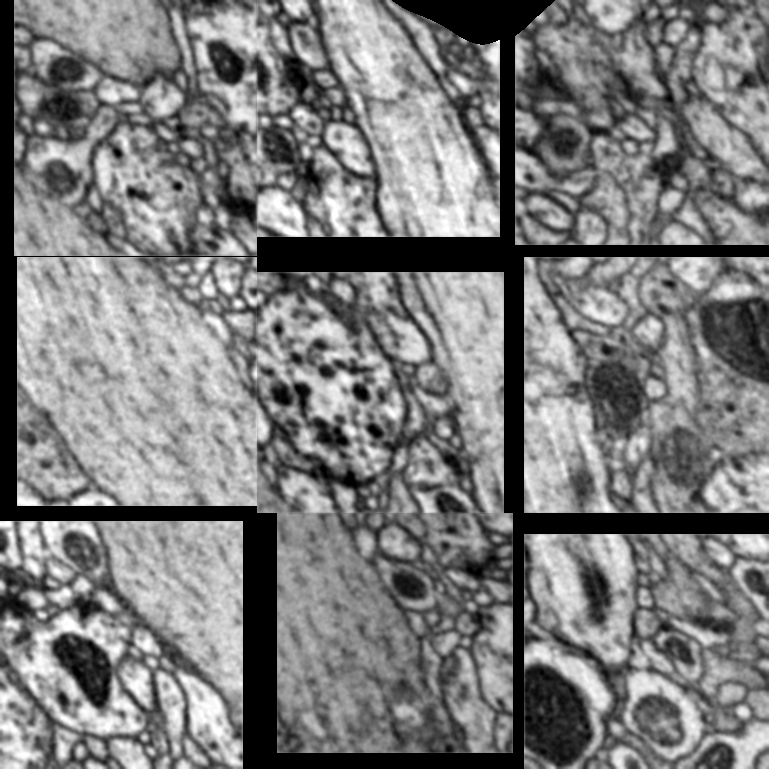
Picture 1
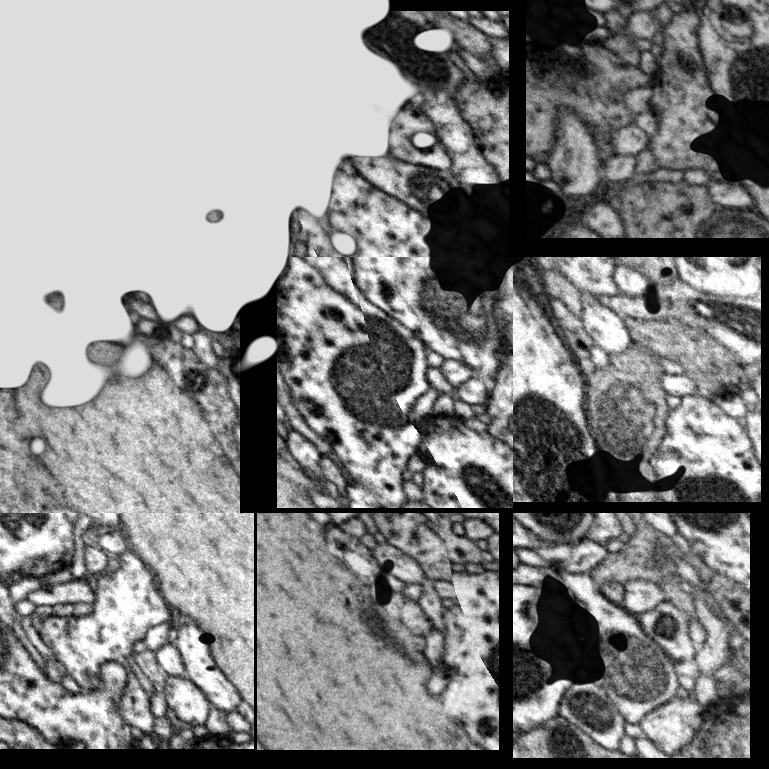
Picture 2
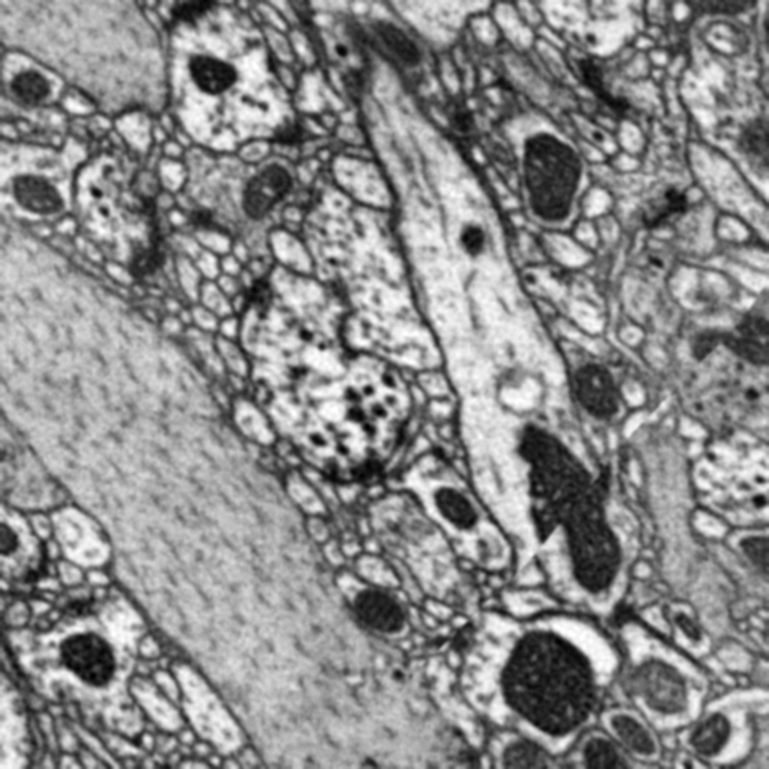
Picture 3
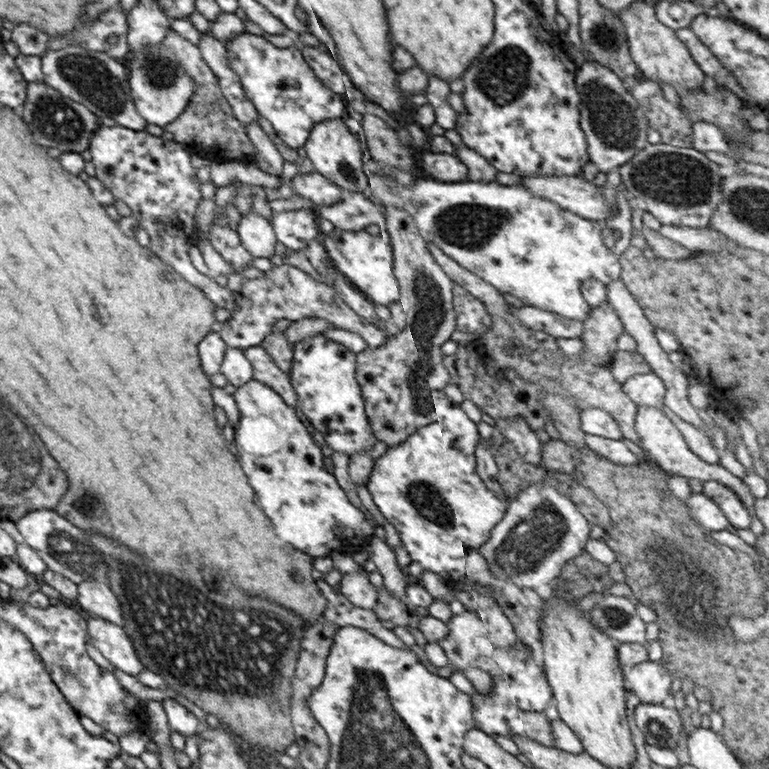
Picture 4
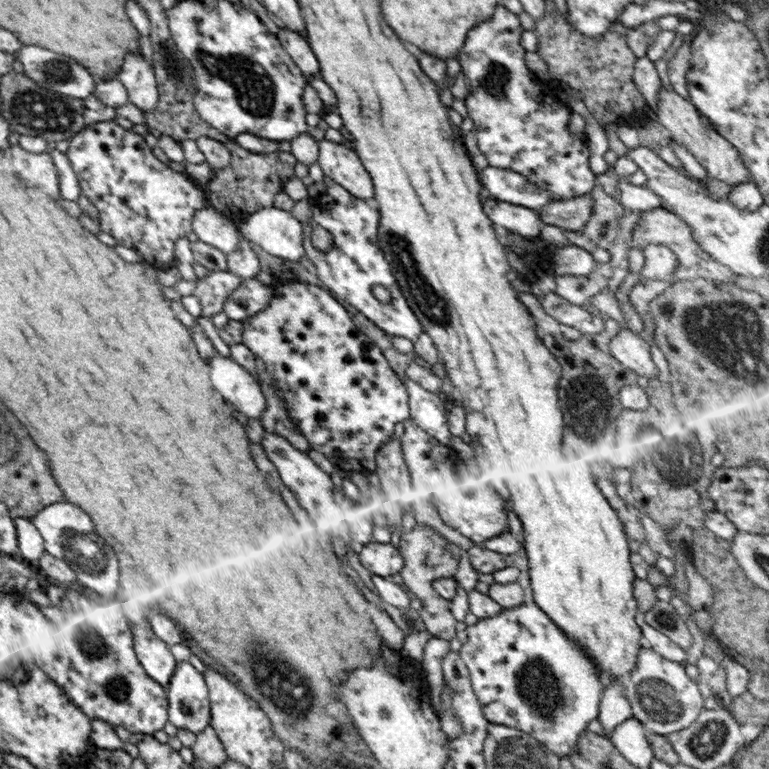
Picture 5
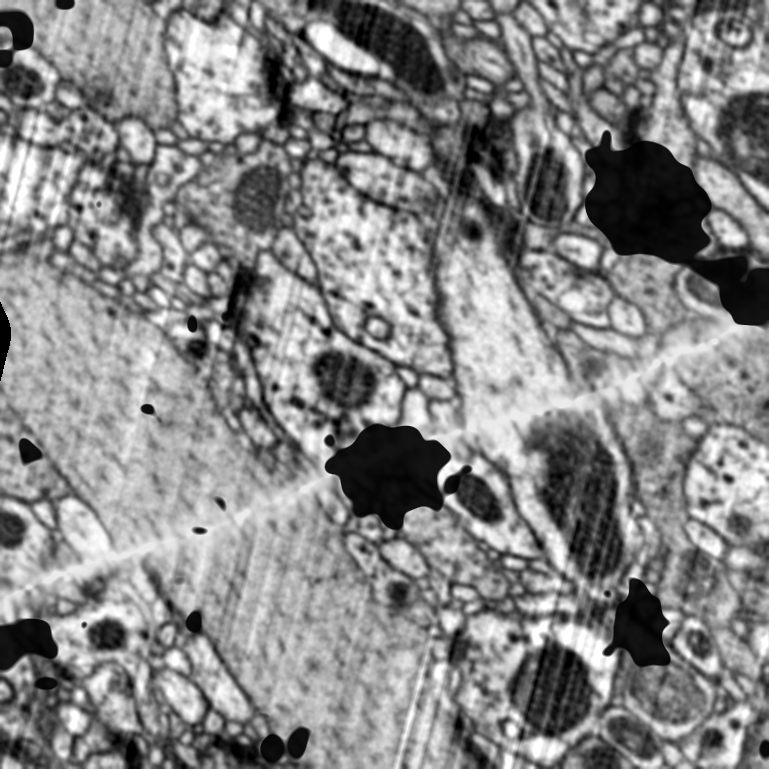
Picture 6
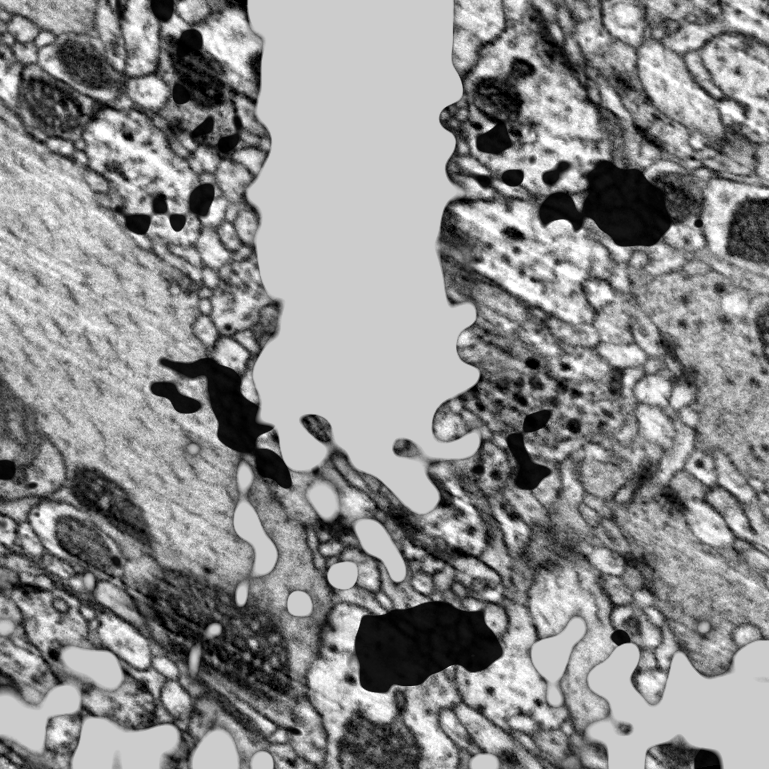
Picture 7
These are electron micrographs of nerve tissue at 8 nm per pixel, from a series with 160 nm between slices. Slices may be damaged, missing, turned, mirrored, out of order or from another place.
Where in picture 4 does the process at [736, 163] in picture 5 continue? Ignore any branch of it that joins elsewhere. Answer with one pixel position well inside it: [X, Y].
[661, 57]

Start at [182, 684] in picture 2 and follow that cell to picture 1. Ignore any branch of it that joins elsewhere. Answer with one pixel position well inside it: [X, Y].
[137, 680]

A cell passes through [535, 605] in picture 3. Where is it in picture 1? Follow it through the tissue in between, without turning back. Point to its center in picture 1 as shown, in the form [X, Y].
[506, 594]

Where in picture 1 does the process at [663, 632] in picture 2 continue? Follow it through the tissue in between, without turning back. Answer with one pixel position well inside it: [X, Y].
[685, 653]

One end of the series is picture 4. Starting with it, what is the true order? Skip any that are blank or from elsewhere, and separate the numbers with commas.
4, 7, 5, 1, 3, 6, 2

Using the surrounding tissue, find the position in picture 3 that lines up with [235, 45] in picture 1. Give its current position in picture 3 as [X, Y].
[212, 58]

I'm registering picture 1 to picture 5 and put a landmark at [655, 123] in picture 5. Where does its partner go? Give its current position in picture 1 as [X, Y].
[667, 108]

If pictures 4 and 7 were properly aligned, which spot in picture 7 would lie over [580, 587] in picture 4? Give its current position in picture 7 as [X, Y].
[585, 603]

